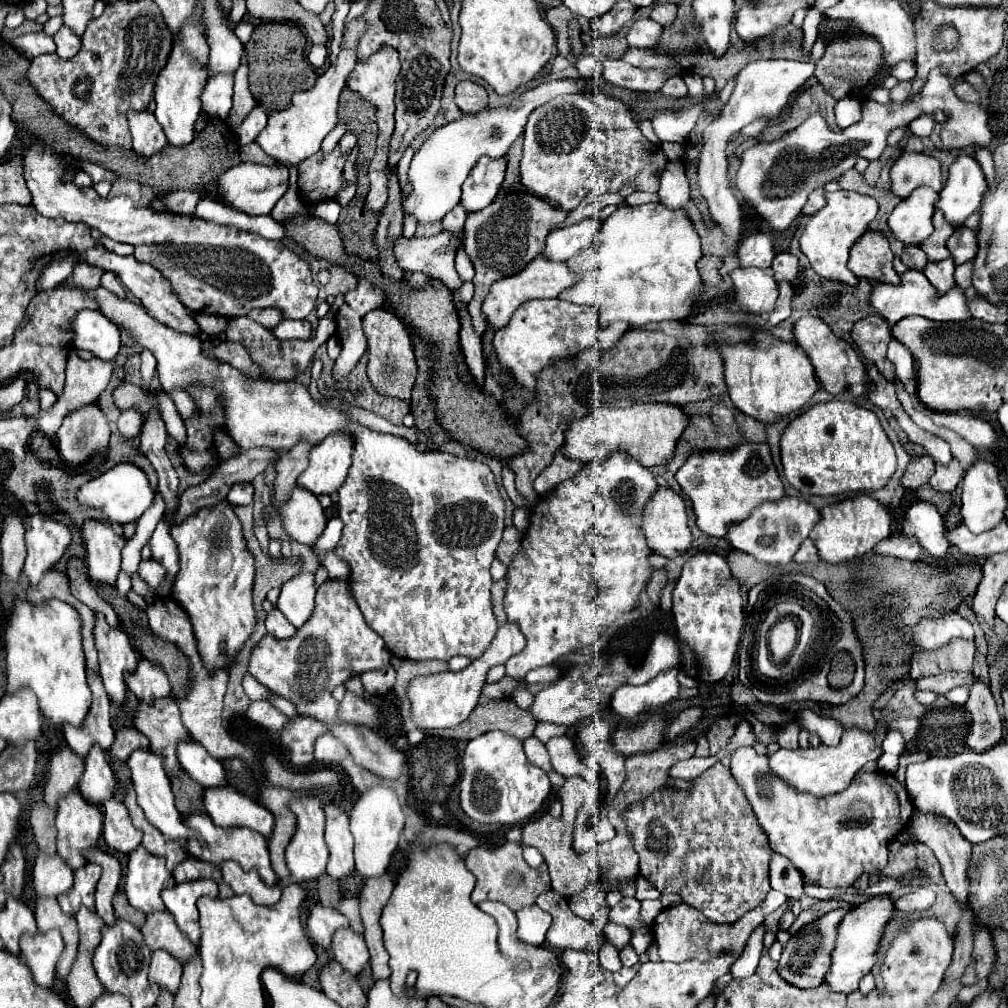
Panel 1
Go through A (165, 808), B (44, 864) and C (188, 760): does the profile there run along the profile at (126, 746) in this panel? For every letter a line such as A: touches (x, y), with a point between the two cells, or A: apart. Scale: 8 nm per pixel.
A: touches (135, 750)
B: apart
C: apart

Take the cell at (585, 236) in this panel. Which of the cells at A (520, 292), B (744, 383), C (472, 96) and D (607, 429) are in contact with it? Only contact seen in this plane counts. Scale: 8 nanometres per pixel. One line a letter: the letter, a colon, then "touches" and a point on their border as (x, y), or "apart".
A: touches (551, 260)
B: apart
C: apart
D: apart

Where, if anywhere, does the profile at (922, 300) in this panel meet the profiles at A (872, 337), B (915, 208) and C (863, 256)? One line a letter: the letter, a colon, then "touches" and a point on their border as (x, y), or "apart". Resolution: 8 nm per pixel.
A: touches (884, 318)
B: apart
C: touches (888, 282)

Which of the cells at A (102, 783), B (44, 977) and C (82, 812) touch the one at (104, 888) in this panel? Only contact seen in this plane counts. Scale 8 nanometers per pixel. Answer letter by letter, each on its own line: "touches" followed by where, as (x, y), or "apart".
A: apart
B: apart
C: touches (85, 852)

